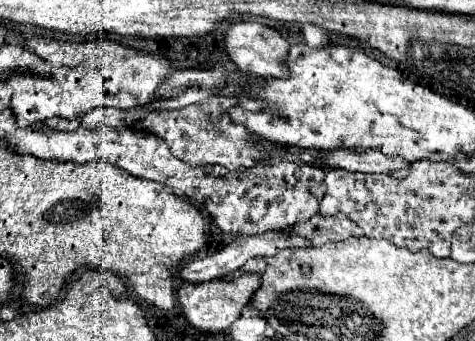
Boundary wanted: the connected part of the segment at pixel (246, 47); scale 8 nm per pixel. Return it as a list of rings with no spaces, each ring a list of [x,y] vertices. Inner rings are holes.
[[[239,21],[229,23],[223,45],[227,51],[227,57],[235,63],[235,67],[249,75],[259,77],[285,77],[287,71],[281,67],[289,49],[289,43],[281,37],[281,33],[269,25],[263,25],[259,21]]]

